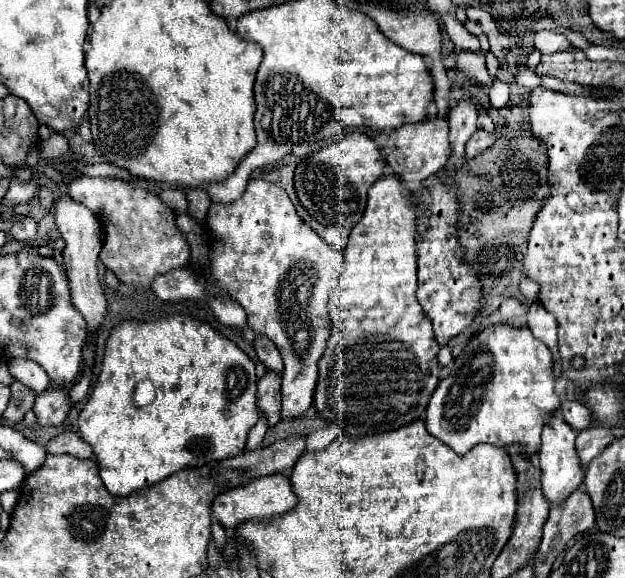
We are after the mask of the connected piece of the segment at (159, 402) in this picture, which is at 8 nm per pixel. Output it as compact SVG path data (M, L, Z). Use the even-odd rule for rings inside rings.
M185 313L163 315L153 321L121 321L113 327L103 355L103 367L97 383L79 413L77 425L81 437L93 447L101 467L101 479L113 495L129 497L147 489L181 467L205 467L243 451L247 433L259 417L255 405L255 363L231 339L205 321ZM141 379L151 379L157 395L147 407L133 405L133 389Z

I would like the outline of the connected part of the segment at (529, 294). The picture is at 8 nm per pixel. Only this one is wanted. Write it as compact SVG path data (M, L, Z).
M523 279L519 283L519 289L527 301L537 301L537 283L531 279Z

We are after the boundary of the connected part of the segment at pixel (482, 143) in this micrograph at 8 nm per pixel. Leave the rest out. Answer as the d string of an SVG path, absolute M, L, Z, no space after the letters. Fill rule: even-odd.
M477 129L475 135L471 135L471 139L467 141L465 153L467 153L467 157L475 157L477 153L489 149L493 143L495 143L495 133L489 133L489 131Z

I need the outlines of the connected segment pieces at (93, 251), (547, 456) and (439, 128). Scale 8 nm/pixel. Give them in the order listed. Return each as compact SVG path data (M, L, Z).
M69 193L59 197L59 201L55 203L53 213L55 213L57 229L59 229L59 233L61 233L63 241L65 241L63 261L65 261L65 269L67 269L67 277L69 277L69 285L71 285L73 305L85 317L87 329L89 331L97 331L101 321L103 321L103 317L107 315L107 301L105 301L105 295L103 295L101 281L97 277L97 255L101 251L101 245L103 245L101 221L83 203L71 199Z
M551 415L547 423L543 425L541 433L541 449L539 449L539 465L543 469L543 493L551 503L561 503L567 495L571 495L581 479L583 479L583 469L579 463L579 457L575 453L575 429L571 429L559 415Z
M431 117L421 123L407 123L395 131L391 131L389 141L385 145L385 159L389 167L405 181L405 183L417 183L427 179L429 175L437 173L445 167L445 163L451 157L451 143L447 139L449 121L445 117Z

